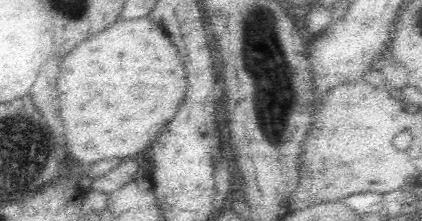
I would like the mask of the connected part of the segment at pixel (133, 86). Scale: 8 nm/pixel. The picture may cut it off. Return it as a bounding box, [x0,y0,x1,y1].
[57,18,187,162]

